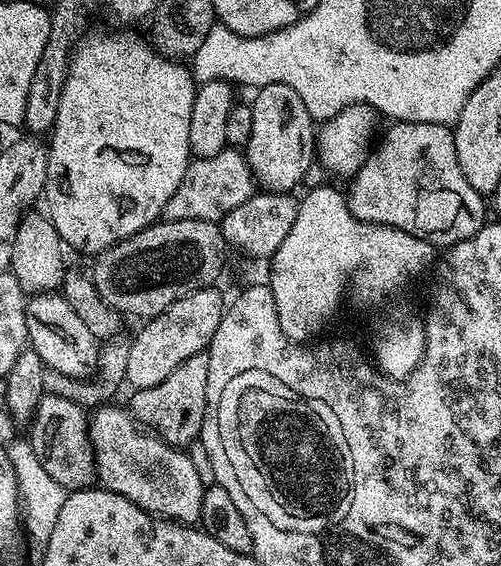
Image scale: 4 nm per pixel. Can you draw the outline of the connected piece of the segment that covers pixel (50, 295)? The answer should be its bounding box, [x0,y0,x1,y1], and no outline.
[28,292,102,378]

